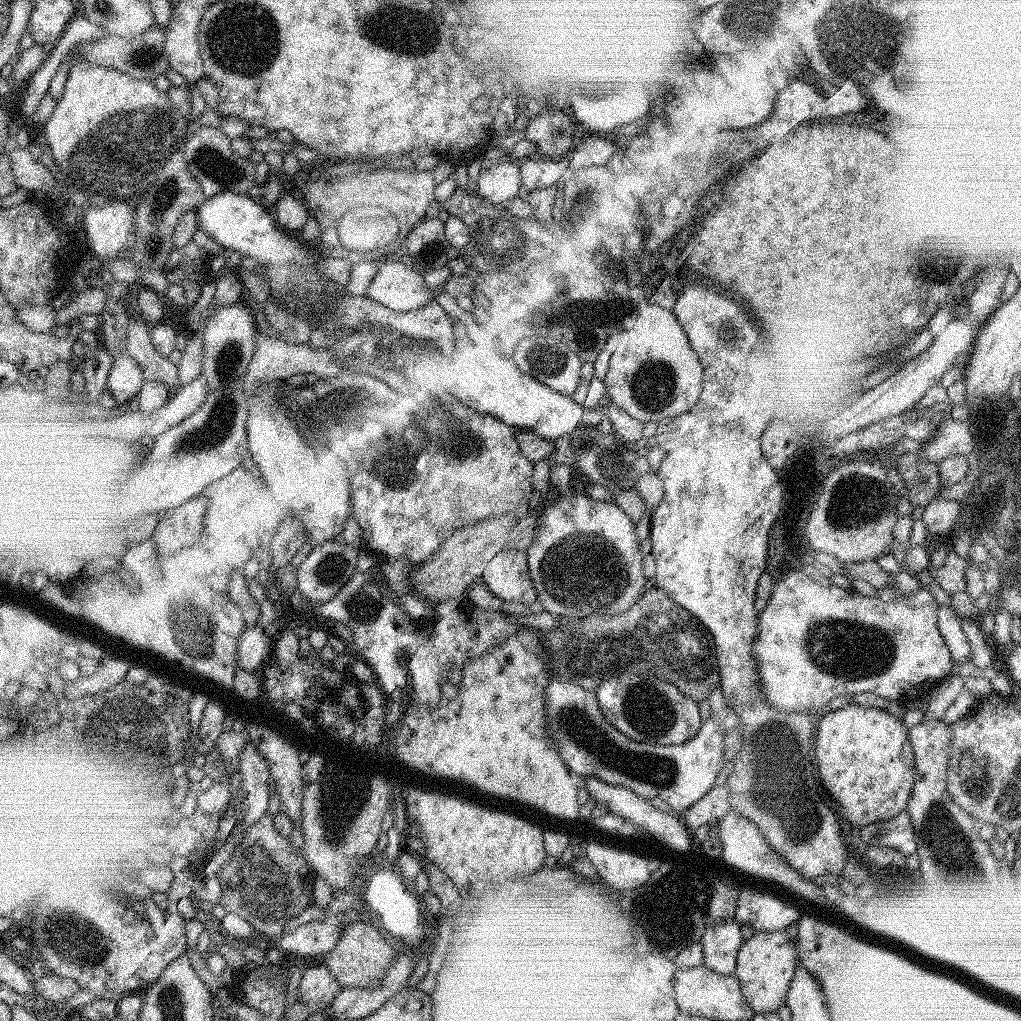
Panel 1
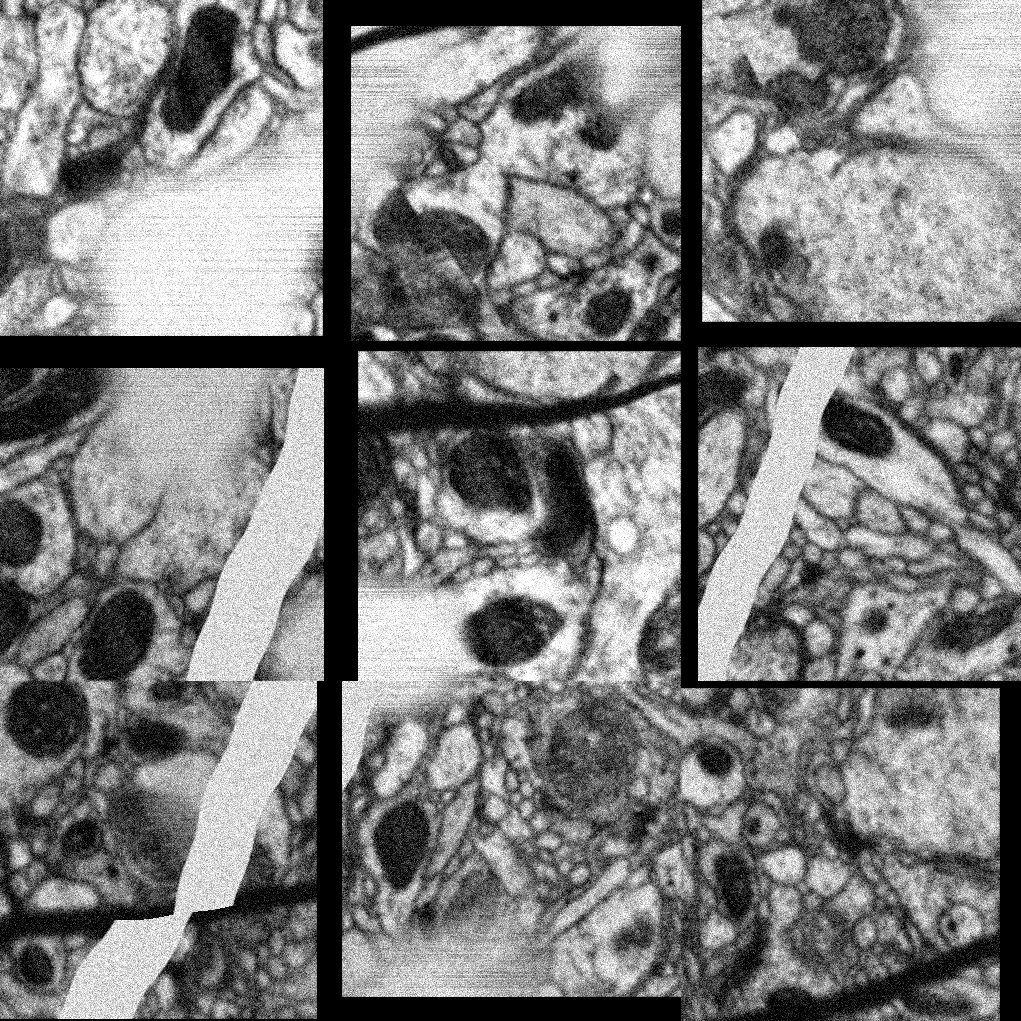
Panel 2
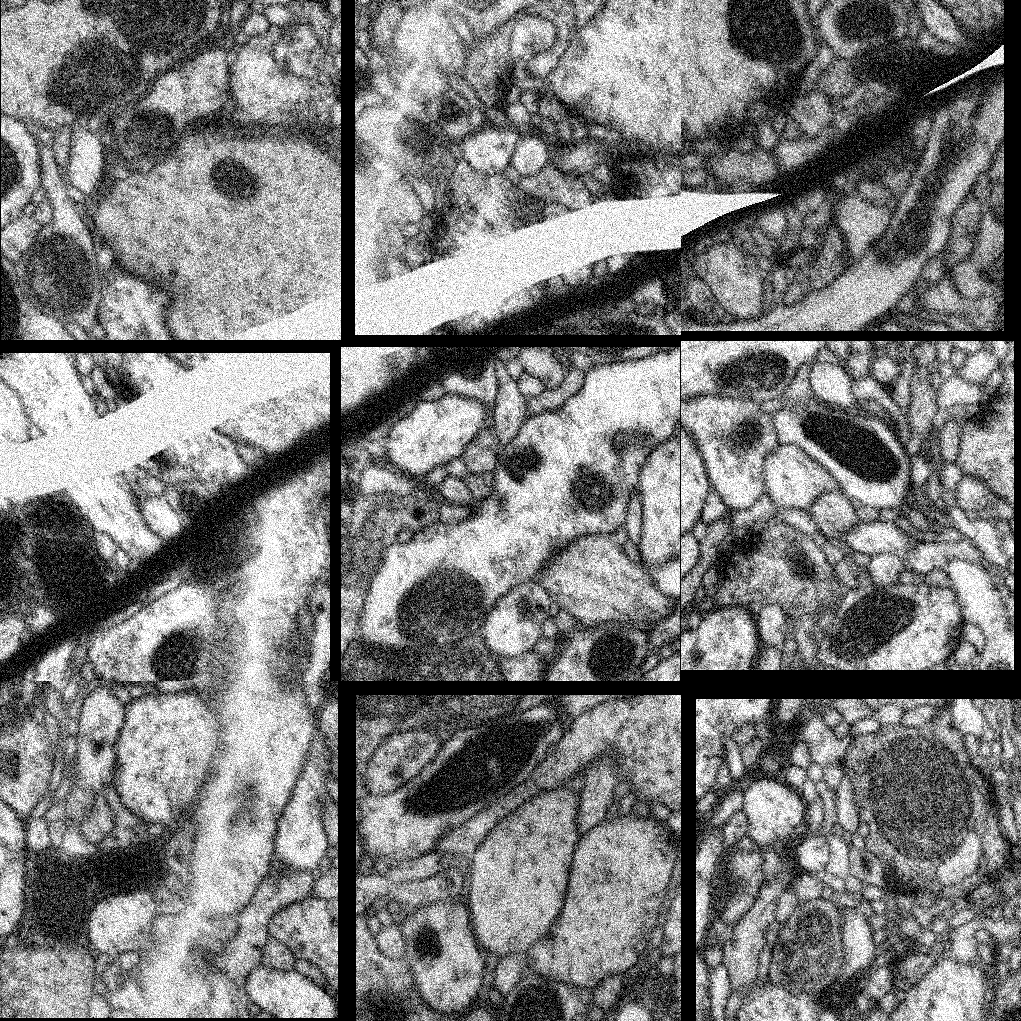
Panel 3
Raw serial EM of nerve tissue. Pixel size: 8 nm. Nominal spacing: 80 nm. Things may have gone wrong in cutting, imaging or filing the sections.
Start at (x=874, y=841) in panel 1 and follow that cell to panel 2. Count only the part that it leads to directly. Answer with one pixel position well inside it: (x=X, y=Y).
(x=84, y=118)

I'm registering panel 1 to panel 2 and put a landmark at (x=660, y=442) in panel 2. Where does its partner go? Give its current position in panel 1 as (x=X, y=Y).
(x=706, y=454)

